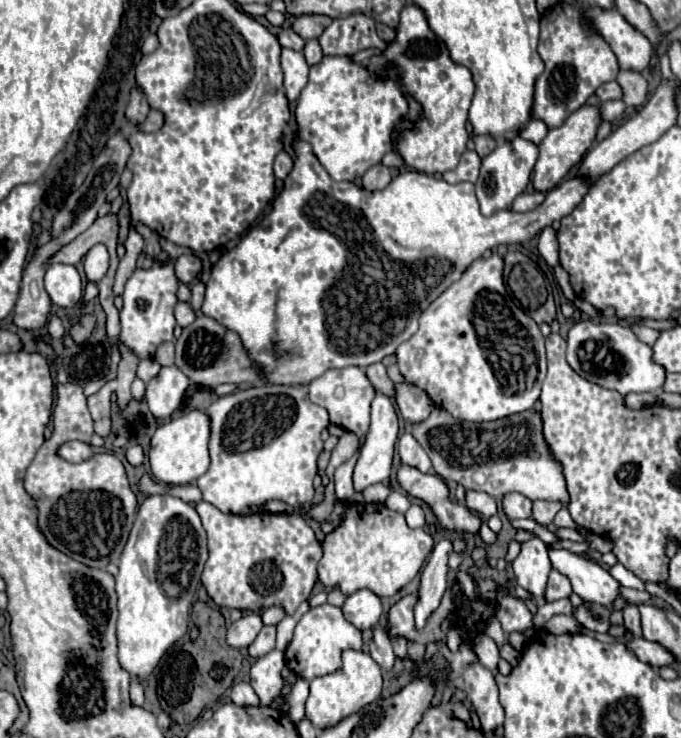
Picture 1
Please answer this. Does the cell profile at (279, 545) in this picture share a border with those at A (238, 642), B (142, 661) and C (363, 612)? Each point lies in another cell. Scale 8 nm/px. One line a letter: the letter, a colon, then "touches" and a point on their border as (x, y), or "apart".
A: touches (251, 611)
B: touches (206, 538)
C: apart

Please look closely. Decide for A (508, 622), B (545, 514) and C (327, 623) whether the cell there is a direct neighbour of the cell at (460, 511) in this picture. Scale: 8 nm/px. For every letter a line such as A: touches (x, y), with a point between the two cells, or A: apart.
A: apart
B: apart
C: apart

